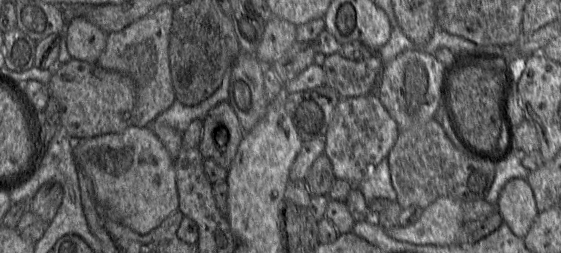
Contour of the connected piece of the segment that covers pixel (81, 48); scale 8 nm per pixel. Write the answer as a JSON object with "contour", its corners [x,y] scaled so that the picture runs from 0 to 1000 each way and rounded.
{"contour":[[[150,67],[118,91],[116,126],[119,194],[128,229],[173,249],[189,186],[193,130]]]}

